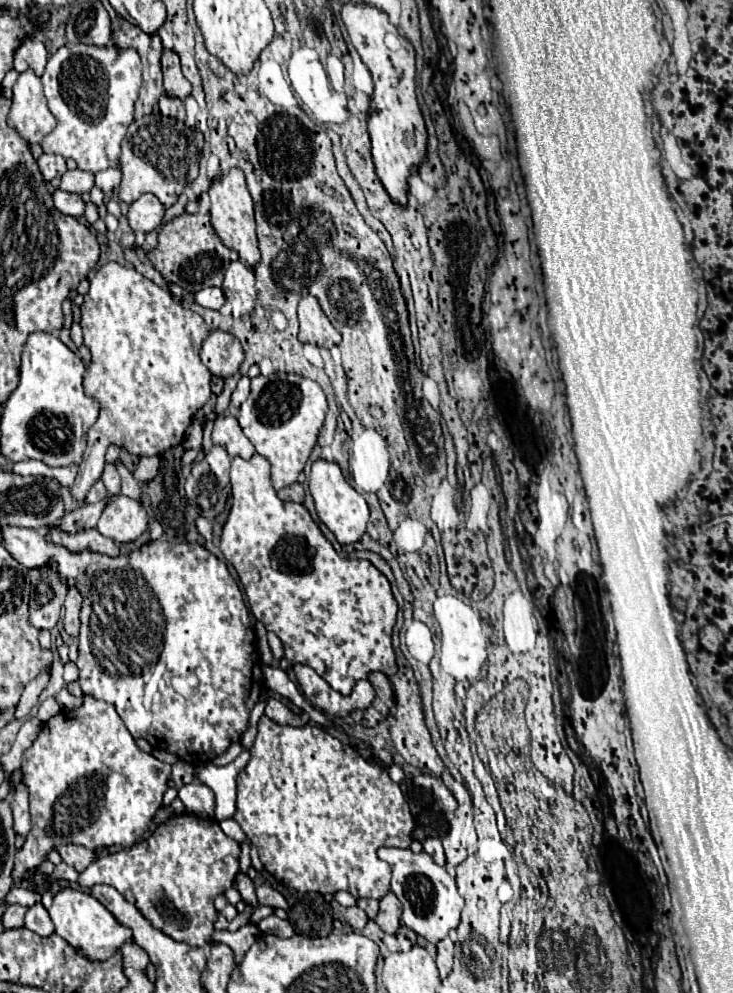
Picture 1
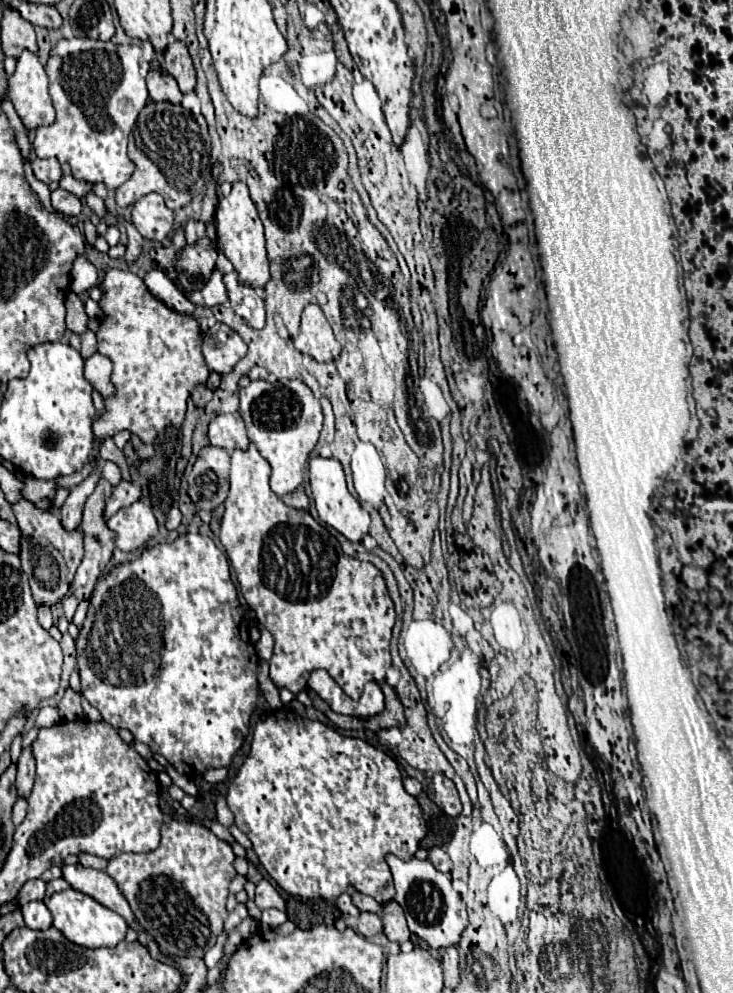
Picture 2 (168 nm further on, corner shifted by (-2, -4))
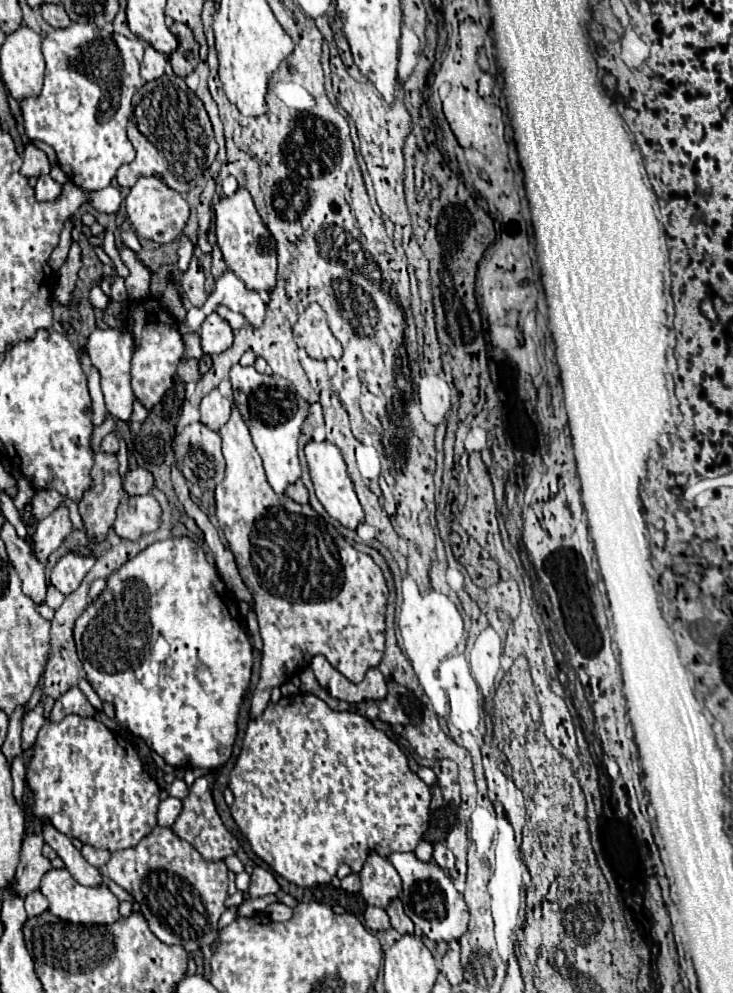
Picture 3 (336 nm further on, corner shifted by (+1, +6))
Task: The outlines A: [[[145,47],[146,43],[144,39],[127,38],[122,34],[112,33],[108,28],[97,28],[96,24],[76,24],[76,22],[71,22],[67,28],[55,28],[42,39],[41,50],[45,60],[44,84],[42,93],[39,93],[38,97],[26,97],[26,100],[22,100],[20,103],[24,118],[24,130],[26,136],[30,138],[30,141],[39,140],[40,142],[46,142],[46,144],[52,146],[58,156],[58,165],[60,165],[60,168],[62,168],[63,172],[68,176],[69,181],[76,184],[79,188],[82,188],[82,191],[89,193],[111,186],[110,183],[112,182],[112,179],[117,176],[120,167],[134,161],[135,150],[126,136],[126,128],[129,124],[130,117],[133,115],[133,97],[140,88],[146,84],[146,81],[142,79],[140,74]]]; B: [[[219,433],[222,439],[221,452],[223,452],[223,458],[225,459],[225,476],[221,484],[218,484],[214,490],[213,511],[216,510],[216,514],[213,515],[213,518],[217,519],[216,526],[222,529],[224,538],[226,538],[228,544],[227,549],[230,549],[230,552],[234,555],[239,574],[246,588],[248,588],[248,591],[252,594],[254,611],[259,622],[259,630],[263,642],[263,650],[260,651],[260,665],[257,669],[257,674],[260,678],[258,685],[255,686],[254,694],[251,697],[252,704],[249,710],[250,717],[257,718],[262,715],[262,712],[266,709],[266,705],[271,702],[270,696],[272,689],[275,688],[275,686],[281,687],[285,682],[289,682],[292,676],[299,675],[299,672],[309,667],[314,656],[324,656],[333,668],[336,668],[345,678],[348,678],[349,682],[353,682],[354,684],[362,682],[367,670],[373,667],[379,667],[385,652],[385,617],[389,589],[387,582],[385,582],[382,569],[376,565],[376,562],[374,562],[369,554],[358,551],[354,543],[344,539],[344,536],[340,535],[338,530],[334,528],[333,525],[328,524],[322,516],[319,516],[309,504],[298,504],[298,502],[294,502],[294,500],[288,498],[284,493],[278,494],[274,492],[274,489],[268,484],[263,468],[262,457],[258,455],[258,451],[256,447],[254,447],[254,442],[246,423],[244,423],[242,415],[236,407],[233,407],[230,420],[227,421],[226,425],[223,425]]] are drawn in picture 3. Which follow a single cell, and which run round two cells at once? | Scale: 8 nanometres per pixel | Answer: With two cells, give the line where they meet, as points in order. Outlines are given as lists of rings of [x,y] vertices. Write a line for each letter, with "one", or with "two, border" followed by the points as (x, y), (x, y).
A: one
B: one

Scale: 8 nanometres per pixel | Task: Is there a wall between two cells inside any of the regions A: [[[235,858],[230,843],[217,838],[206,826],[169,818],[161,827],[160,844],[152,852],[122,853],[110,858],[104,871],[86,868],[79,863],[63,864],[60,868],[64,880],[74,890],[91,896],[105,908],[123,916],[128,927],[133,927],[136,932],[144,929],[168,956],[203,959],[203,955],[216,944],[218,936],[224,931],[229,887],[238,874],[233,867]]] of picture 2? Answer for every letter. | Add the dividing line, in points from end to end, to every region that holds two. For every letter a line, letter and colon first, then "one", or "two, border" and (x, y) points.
A: two, border (103, 871), (114, 881), (130, 907), (135, 921), (141, 927)

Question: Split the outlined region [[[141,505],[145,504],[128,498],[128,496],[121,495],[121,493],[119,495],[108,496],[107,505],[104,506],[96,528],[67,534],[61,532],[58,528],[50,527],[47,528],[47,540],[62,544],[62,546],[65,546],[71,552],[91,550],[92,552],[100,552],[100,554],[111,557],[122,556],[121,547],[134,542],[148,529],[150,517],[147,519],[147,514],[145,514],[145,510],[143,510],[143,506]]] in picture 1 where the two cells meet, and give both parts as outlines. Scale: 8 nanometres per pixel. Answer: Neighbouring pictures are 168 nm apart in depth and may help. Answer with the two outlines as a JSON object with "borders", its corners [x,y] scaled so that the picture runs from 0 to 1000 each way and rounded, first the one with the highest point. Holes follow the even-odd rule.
{"borders":[[[[147,499],[146,509],[135,521],[132,535],[171,551],[187,544],[202,533],[205,521],[195,514],[195,506],[175,499]]],[[[64,532],[64,544],[76,546],[89,550],[97,556],[109,556],[113,554],[124,554],[126,556],[136,556],[151,561],[166,560],[165,550],[161,547],[139,540],[131,532],[108,535],[101,538],[83,536],[79,532]]]]}

